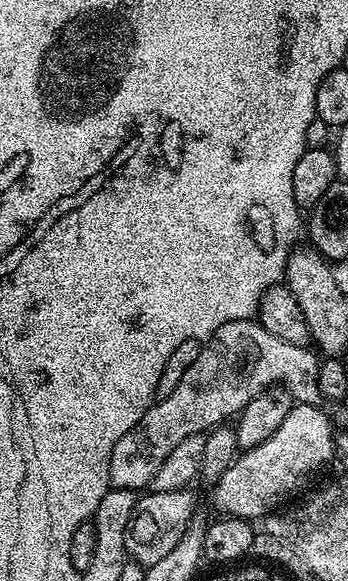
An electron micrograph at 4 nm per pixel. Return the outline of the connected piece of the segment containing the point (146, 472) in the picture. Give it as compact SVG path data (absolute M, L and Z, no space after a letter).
M256 320L222 324L222 328L214 331L212 337L201 345L198 360L186 368L182 380L178 380L178 388L174 388L170 396L153 402L142 420L138 420L138 424L134 424L134 428L130 428L130 432L114 444L114 452L110 456L109 483L117 490L137 492L151 487L154 476L158 476L158 470L166 464L182 440L195 434L203 435L235 419L246 404L254 400L254 396L274 386L283 384L290 392L293 403L317 405L321 401L318 388L321 359L315 349L308 349L307 345L278 339Z

